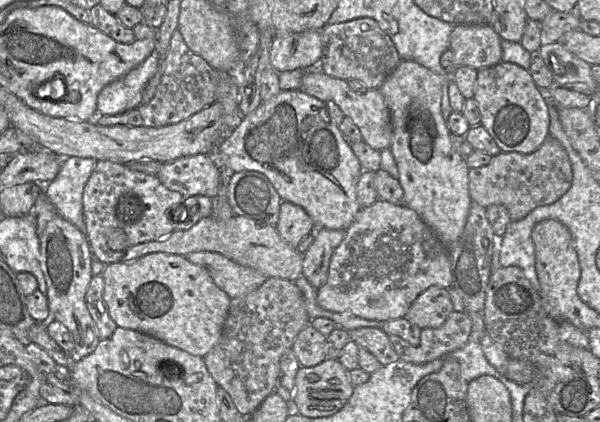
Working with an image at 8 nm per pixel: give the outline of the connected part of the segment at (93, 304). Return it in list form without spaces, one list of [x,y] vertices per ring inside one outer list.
[[[93,275],[86,292],[87,307],[96,323],[101,340],[109,338],[118,326],[111,318],[103,298],[104,285],[102,275]]]

